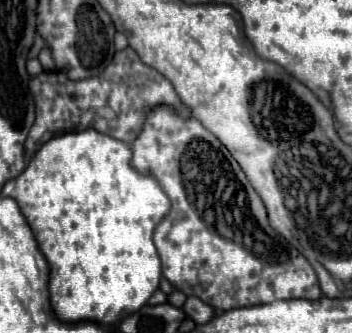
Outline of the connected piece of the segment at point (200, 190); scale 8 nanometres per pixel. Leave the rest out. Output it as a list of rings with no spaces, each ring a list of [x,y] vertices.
[[[157,108],[149,112],[143,132],[133,144],[131,164],[139,172],[151,172],[171,200],[171,212],[155,228],[153,242],[161,256],[163,276],[171,284],[177,284],[177,290],[185,292],[187,296],[201,298],[213,306],[217,314],[283,298],[315,300],[321,296],[313,266],[297,248],[293,248],[271,228],[265,204],[249,184],[237,160],[199,120],[183,120],[175,112],[169,112],[169,108]]]

